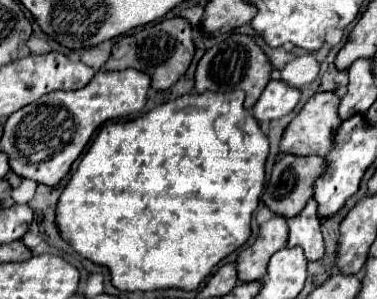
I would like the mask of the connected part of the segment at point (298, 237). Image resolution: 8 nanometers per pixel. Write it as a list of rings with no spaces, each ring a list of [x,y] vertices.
[[[310,199],[302,213],[288,219],[290,237],[288,245],[300,245],[306,251],[306,259],[316,261],[324,255],[324,237],[322,237],[322,219],[318,217],[318,203]]]

